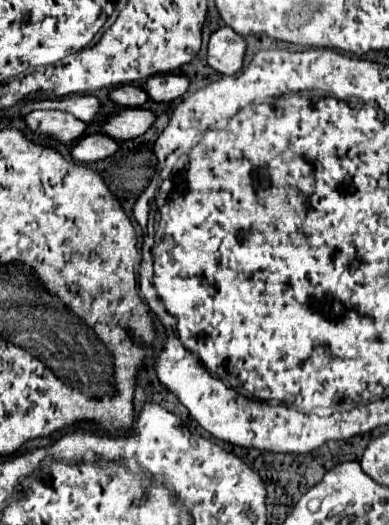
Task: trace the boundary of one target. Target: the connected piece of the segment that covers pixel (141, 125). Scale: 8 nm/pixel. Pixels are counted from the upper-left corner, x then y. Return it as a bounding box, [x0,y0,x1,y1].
[99,108,155,140]

